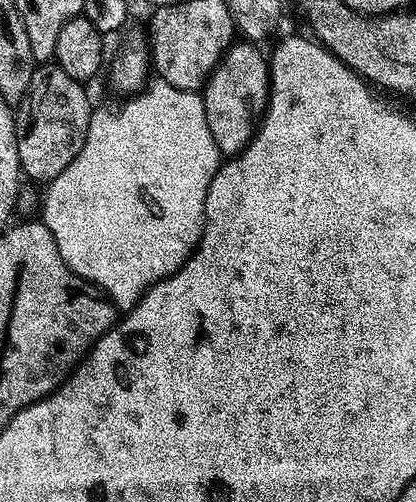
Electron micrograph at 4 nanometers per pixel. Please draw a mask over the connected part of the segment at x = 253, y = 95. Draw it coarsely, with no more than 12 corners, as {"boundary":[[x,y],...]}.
{"boundary":[[234,42],[204,82],[221,157],[241,152],[268,107],[269,57]]}

